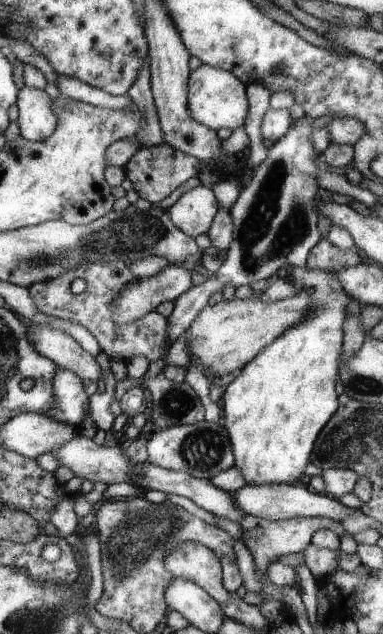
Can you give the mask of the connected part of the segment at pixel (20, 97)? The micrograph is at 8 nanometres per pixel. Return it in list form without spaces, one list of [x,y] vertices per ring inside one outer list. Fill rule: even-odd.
[[[24,86],[17,95],[18,129],[21,136],[30,143],[42,143],[56,130],[53,101],[45,91]]]

